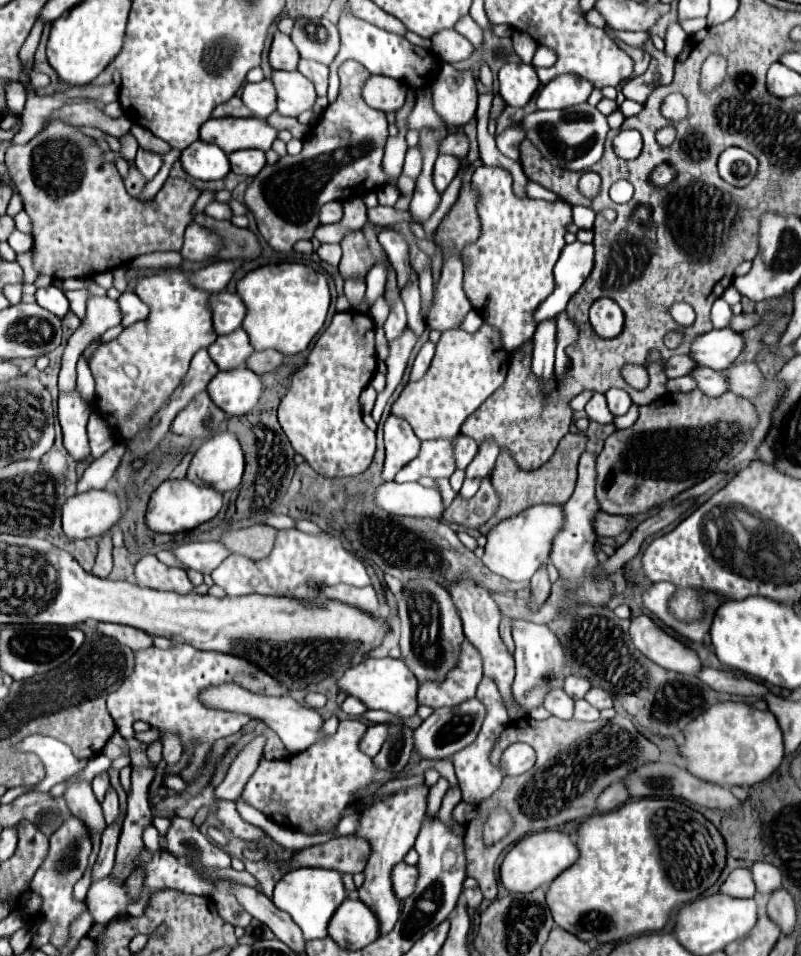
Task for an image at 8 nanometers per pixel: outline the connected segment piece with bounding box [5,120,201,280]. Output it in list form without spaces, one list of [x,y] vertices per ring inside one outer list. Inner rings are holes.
[[[59,120],[43,128],[29,144],[9,146],[7,170],[23,198],[23,208],[31,218],[31,236],[33,236],[33,268],[39,276],[53,276],[55,280],[67,278],[89,278],[97,272],[107,272],[117,266],[127,264],[129,260],[157,252],[157,250],[181,250],[183,232],[193,220],[191,208],[199,198],[199,190],[179,178],[167,178],[163,188],[151,202],[141,202],[127,194],[123,180],[115,164],[101,162],[101,150],[93,138],[81,134],[75,126],[61,124]]]

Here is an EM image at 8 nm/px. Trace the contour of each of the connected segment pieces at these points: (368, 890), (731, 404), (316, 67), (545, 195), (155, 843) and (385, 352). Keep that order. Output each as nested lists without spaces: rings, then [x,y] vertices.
[[[411,788],[407,792],[395,792],[389,798],[383,798],[375,802],[371,808],[363,812],[361,826],[357,828],[359,836],[365,836],[369,844],[373,844],[373,852],[369,858],[369,864],[365,866],[365,882],[359,888],[359,900],[369,904],[373,912],[377,912],[377,918],[381,920],[381,934],[389,932],[393,924],[399,918],[401,902],[397,900],[391,884],[391,870],[395,864],[403,862],[405,854],[413,848],[413,842],[417,838],[417,828],[421,826],[421,816],[425,816],[427,808],[427,788]]]
[[[699,390],[687,394],[665,394],[647,406],[639,406],[639,420],[625,430],[615,430],[607,440],[605,448],[597,456],[597,504],[607,514],[635,516],[655,506],[663,506],[679,492],[695,486],[707,476],[721,472],[727,462],[743,448],[751,426],[757,422],[755,408],[747,398],[725,392],[723,396],[709,398]]]
[[[301,58],[297,70],[315,84],[317,96],[325,96],[325,94],[327,94],[327,74],[329,74],[329,68],[327,68],[325,64],[319,64],[319,62],[303,60],[303,58]]]
[[[527,182],[527,188],[525,188],[525,192],[527,192],[527,196],[529,198],[543,198],[543,200],[557,200],[559,196],[557,194],[553,194],[551,190],[547,190],[547,188],[543,188],[541,184],[537,184],[537,182]]]
[[[149,824],[149,826],[145,828],[145,832],[143,832],[143,842],[145,842],[145,846],[147,846],[149,850],[161,850],[161,848],[159,848],[159,832],[157,832],[157,828],[155,828],[153,824]]]
[[[377,326],[377,328],[375,328],[375,350],[377,350],[379,360],[385,362],[387,356],[389,356],[389,344],[387,344],[387,340],[385,340],[383,326]]]

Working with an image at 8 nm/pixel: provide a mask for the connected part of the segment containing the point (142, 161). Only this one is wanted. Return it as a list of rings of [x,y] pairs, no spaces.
[[[139,150],[137,152],[137,158],[135,158],[135,166],[143,174],[143,178],[147,182],[151,182],[155,178],[155,174],[159,172],[159,168],[161,168],[161,156],[159,154],[153,154],[153,152]]]

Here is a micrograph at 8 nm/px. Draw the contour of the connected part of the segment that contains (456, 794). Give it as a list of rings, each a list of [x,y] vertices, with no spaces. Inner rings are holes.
[[[459,786],[449,788],[449,790],[447,790],[447,794],[443,796],[443,804],[441,804],[439,816],[441,816],[441,820],[445,820],[445,822],[453,824],[453,828],[457,828],[457,832],[461,832],[461,834],[463,834],[463,826],[461,826],[461,824],[457,824],[457,822],[453,822],[453,818],[451,818],[451,810],[453,810],[459,802],[461,802],[461,790],[459,790]]]

